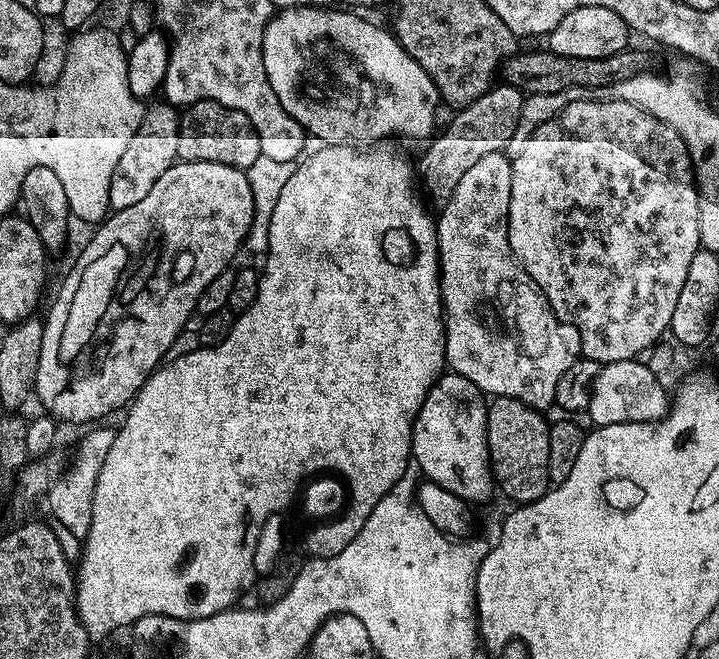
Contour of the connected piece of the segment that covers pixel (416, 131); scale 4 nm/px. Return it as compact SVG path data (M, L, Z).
M331 6L282 8L268 21L262 38L262 58L278 102L282 102L286 114L297 120L309 137L317 136L325 145L356 142L352 140L384 140L396 135L427 141L436 124L438 93L434 82L413 56L406 54L389 29L387 32L363 20L360 17L363 15L347 11L335 12Z

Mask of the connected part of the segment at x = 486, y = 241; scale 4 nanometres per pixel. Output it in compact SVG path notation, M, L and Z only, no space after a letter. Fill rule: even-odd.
M503 151L491 152L486 154L486 158L474 162L474 166L470 166L470 170L466 170L466 174L462 174L458 186L454 186L450 198L443 201L441 208L444 209L441 210L440 216L438 212L436 245L440 255L440 300L444 303L444 359L451 371L470 382L474 382L474 386L478 386L478 390L489 397L505 396L506 398L521 400L524 404L529 404L530 407L537 410L545 410L544 408L548 407L551 409L556 398L556 386L562 378L562 374L573 367L572 354L568 350L568 342L561 332L563 329L560 321L556 319L552 309L548 307L548 302L540 293L540 289L524 275L520 265L512 257L512 251L508 245L508 207L510 206L512 161L507 155L505 157L504 155Z

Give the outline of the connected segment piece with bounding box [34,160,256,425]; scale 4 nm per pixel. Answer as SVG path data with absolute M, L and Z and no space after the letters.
M180 160L173 163L170 170L166 170L166 174L158 178L158 182L154 182L154 187L150 190L150 194L146 194L146 198L134 202L134 206L126 206L126 210L121 212L113 211L93 231L97 232L89 238L88 245L81 250L76 265L69 270L68 277L60 284L60 293L57 294L52 309L49 310L48 316L43 317L42 350L38 358L38 374L34 385L35 399L37 396L41 406L44 407L41 409L56 422L65 420L68 424L89 423L88 425L91 425L93 422L103 421L100 420L103 416L116 411L119 413L121 409L131 404L137 390L160 367L162 358L167 357L174 338L178 338L180 332L189 327L188 319L193 319L196 303L202 290L206 290L206 286L210 286L210 282L214 282L218 274L229 271L231 264L228 263L239 254L240 243L249 239L248 231L255 216L256 203L248 181L248 172L245 169L226 166L220 162L198 162L197 160Z

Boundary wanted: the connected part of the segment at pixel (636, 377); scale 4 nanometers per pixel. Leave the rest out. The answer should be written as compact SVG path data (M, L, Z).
M639 359L623 360L622 362L603 365L597 372L600 373L593 380L590 380L586 409L586 416L593 420L591 422L593 425L605 428L615 424L655 424L663 416L668 415L670 392L667 392L660 385L660 382L662 382L661 377L651 373L644 362Z

